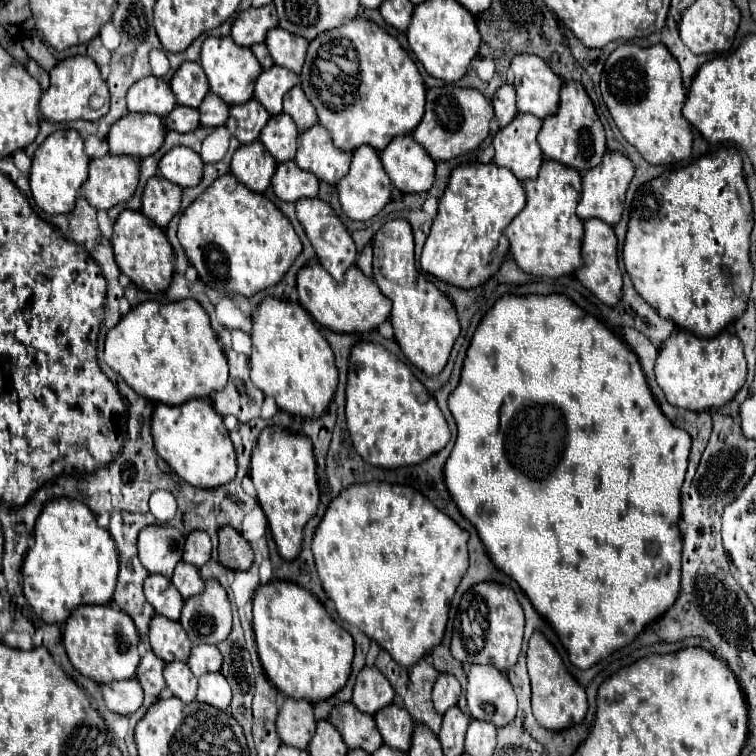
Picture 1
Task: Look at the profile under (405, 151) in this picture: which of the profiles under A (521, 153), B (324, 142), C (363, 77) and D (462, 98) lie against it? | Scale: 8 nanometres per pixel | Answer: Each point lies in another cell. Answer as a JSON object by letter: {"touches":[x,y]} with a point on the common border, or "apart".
{"A":"apart","B":"apart","C":{"touches":[393,138]},"D":{"touches":[422,148]}}

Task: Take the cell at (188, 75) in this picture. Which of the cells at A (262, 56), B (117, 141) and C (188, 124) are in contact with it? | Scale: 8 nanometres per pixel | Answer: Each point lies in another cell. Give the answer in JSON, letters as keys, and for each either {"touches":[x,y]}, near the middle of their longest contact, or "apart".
{"A":"apart","B":"apart","C":{"touches":[186,105]}}

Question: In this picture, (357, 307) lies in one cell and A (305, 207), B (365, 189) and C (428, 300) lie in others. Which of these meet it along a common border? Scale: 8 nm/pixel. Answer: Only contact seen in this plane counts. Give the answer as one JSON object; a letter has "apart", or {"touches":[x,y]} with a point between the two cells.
{"A":{"touches":[331,274]},"B":"apart","C":{"touches":[384,295]}}

